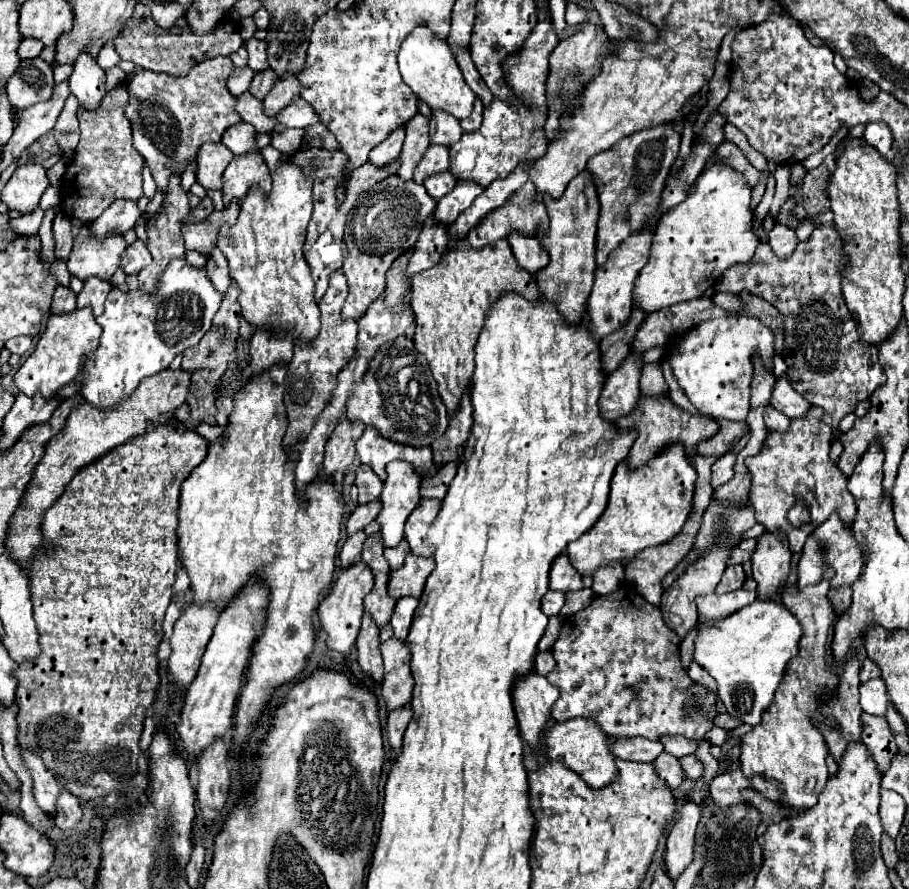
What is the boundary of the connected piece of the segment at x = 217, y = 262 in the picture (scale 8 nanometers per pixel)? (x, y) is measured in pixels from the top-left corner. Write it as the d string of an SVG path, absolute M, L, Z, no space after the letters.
M215 249L211 255L209 255L209 261L207 261L207 277L209 281L215 285L215 289L219 289L221 295L227 295L227 289L231 287L231 281L229 281L229 269L227 269L227 261L225 261L225 255Z

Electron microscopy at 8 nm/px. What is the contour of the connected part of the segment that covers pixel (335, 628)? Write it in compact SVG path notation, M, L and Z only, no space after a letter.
M361 561L339 573L329 597L321 603L321 609L319 609L321 629L327 633L325 643L329 649L343 653L343 655L349 655L353 651L355 641L357 641L357 633L361 627L361 617L363 617L363 599L371 589L373 589L373 573Z

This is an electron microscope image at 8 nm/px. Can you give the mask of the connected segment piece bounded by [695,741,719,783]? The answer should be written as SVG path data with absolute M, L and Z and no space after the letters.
M703 741L703 745L701 745L701 749L697 749L697 757L701 757L703 759L703 765L705 765L705 773L703 773L703 781L705 783L711 783L715 777L717 777L717 773L719 773L719 763L717 763L717 759L709 753L709 743L707 741Z

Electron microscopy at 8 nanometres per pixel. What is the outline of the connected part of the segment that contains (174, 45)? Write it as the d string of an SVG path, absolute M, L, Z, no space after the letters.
M137 3L133 17L129 19L127 27L121 31L121 37L117 37L117 41L115 41L115 51L121 55L121 59L133 61L143 69L157 71L157 73L169 73L169 75L179 77L179 75L187 75L189 69L196 63L217 57L221 51L225 51L219 45L225 45L227 39L219 39L219 35L237 35L237 29L239 29L239 25L233 23L229 19L229 15L225 15L221 19L221 25L217 25L217 29L205 37L193 35L185 19L177 21L177 25L173 25L173 29L161 29L153 21L149 7Z

